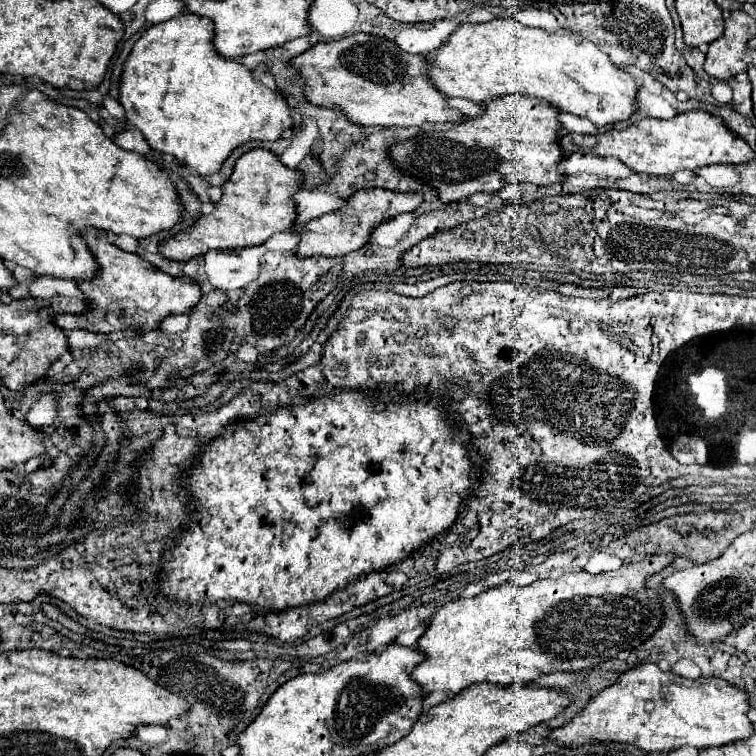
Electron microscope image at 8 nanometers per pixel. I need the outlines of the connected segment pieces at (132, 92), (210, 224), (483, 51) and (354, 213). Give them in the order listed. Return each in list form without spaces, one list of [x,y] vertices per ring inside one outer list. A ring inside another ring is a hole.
[[[181,14],[167,22],[153,24],[133,46],[121,78],[119,102],[127,112],[127,122],[137,126],[147,144],[165,154],[173,154],[179,162],[185,162],[201,176],[211,176],[221,170],[229,154],[245,142],[253,140],[279,140],[285,130],[297,128],[291,116],[285,94],[279,88],[267,88],[253,78],[251,68],[223,58],[215,46],[215,24],[203,16]]]
[[[263,148],[243,154],[233,170],[233,176],[223,184],[223,198],[215,204],[213,214],[201,216],[189,230],[161,244],[161,254],[171,260],[191,260],[207,250],[219,248],[251,248],[265,244],[273,234],[293,230],[297,204],[293,196],[301,190],[305,176],[291,170],[281,160]]]
[[[495,18],[485,24],[461,24],[451,38],[439,48],[437,56],[429,58],[429,78],[437,90],[447,96],[467,98],[473,102],[485,102],[509,94],[527,94],[549,100],[557,110],[569,112],[581,118],[589,118],[593,124],[613,126],[629,120],[637,108],[637,84],[625,70],[615,68],[607,54],[603,54],[591,40],[571,30],[541,30],[523,26],[515,18]]]
[[[385,188],[361,190],[361,192],[353,194],[349,198],[347,206],[343,206],[341,210],[335,210],[327,216],[321,216],[317,220],[297,226],[297,232],[301,234],[297,254],[299,256],[343,256],[353,250],[359,250],[371,240],[371,234],[379,224],[395,218],[397,214],[413,212],[415,208],[421,206],[421,202],[423,202],[421,192],[405,192],[403,194],[403,192],[393,192],[393,190],[385,190]]]

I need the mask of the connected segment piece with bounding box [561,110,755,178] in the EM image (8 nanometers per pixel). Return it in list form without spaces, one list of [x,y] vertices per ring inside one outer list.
[[[689,110],[671,120],[655,120],[643,118],[639,126],[629,126],[625,130],[607,130],[605,134],[587,136],[575,134],[575,142],[571,136],[561,140],[567,154],[595,154],[595,156],[615,156],[623,160],[633,172],[649,174],[655,178],[673,176],[679,170],[691,170],[709,166],[709,164],[743,164],[755,158],[755,152],[749,144],[733,134],[721,120],[721,116],[713,116],[703,110]]]

